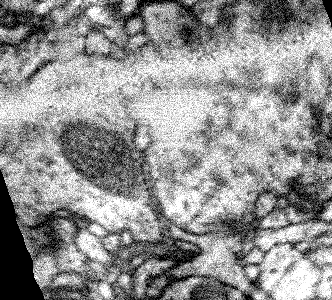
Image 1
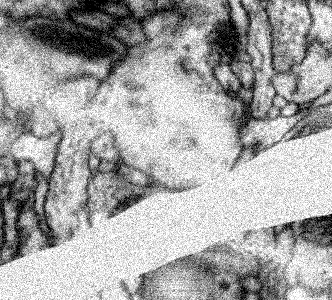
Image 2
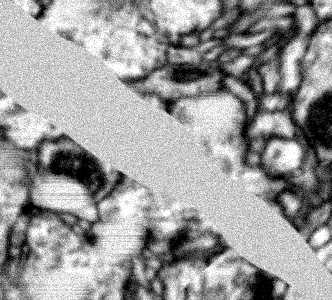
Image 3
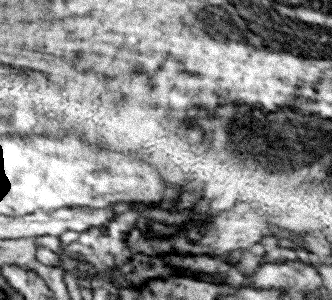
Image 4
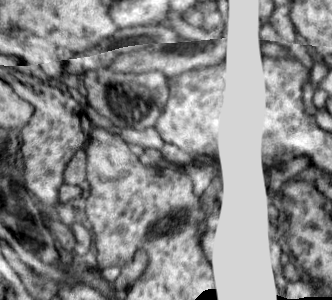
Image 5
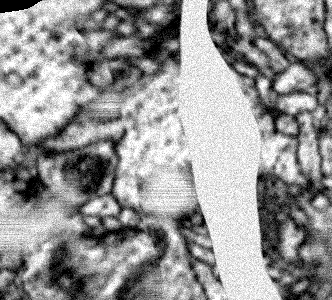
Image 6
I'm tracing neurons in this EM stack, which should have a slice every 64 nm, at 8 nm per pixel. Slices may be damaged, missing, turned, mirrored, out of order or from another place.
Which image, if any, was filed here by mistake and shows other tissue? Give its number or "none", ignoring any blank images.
4

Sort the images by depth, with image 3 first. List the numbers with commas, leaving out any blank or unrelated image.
3, 5, 6, 2, 1

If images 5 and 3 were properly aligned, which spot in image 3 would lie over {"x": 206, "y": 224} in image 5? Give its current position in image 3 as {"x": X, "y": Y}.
{"x": 143, "y": 294}

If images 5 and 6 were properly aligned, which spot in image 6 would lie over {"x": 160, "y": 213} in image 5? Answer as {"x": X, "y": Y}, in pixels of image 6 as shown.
{"x": 130, "y": 276}

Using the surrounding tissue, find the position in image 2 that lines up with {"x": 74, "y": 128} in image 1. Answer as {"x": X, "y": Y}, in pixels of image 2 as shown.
{"x": 144, "y": 288}

